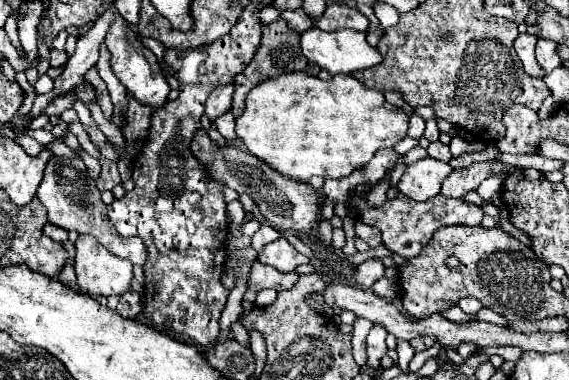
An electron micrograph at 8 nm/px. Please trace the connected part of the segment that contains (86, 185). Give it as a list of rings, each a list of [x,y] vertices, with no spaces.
[[[51,154],[45,172],[43,172],[43,180],[39,184],[37,190],[37,198],[39,202],[47,208],[47,220],[55,226],[61,226],[65,230],[77,230],[77,232],[85,232],[95,236],[111,254],[119,256],[119,258],[127,258],[133,264],[143,266],[147,262],[147,248],[145,242],[137,236],[133,238],[123,238],[115,232],[115,228],[109,222],[107,216],[107,206],[101,200],[101,192],[95,186],[95,180],[87,174],[87,168],[83,164],[81,158],[65,158],[65,156],[57,156]]]

